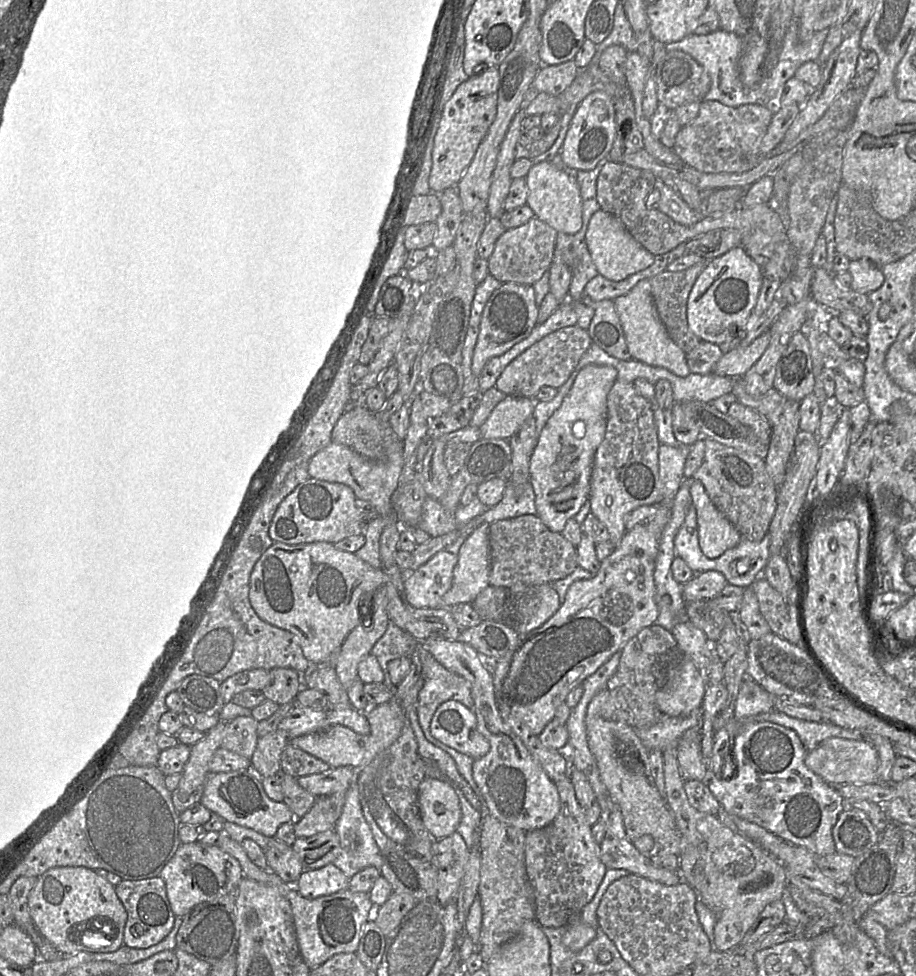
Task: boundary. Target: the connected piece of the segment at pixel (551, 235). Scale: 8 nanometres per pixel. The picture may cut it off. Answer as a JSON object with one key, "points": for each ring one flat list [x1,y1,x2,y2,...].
{"points":[[537,217,517,228,506,230,496,242,494,251,488,259,489,275,502,284,534,285,550,269,557,234,556,229]]}

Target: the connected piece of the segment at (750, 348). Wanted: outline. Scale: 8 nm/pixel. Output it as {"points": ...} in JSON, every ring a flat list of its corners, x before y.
{"points":[[764,332,750,345,735,347,723,354,712,374,732,379,743,377,763,356,770,344,770,332]]}

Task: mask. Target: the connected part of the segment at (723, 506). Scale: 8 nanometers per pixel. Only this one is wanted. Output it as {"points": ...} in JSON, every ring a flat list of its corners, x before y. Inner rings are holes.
{"points":[[705,439,705,455,693,480,699,481,714,506,735,526,742,537,761,542,776,511,776,487,767,472,764,459]]}

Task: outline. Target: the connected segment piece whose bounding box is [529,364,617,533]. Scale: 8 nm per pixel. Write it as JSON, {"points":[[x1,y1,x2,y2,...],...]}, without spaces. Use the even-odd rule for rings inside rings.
{"points":[[585,366,579,371,570,391,537,439,530,457,529,482,535,495,536,516,552,532,561,533,567,521,574,518,589,499,594,457,607,427,607,396,616,380,617,370,612,366]]}

